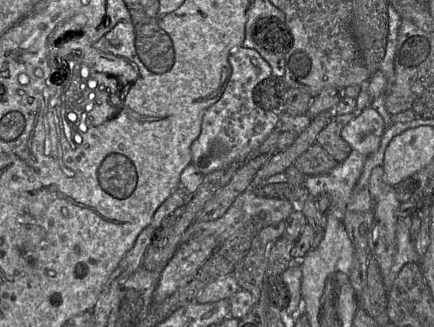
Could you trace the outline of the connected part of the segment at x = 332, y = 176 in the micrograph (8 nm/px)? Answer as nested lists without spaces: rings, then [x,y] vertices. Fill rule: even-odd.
[[[352,149],[349,156],[325,174],[306,176],[304,186],[318,198],[322,194],[330,197],[330,213],[343,222],[346,206],[356,185],[367,156]]]

